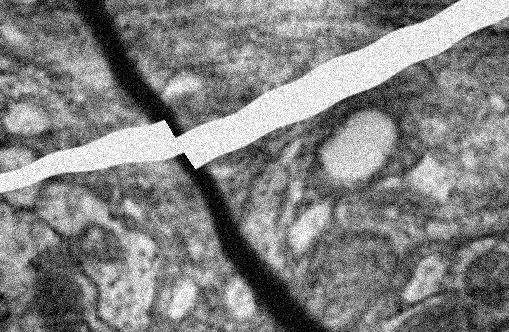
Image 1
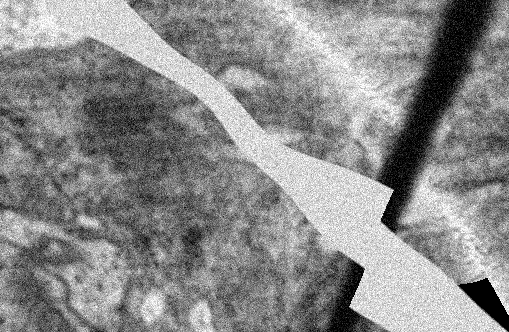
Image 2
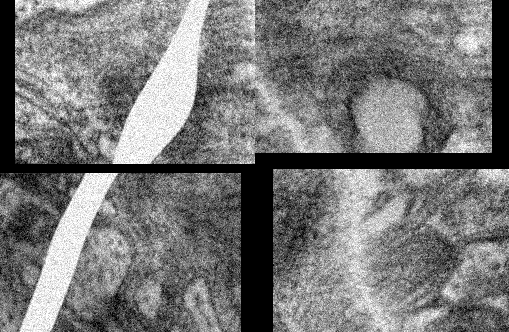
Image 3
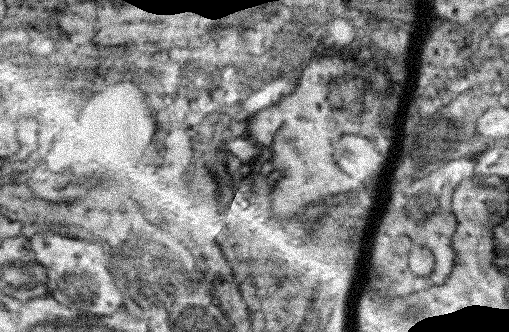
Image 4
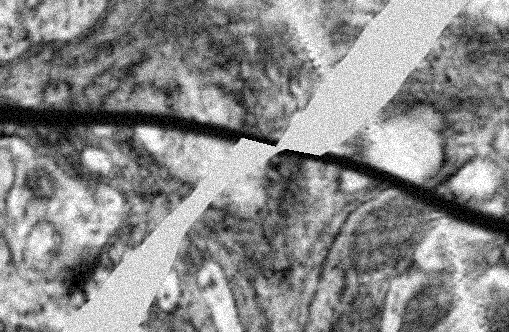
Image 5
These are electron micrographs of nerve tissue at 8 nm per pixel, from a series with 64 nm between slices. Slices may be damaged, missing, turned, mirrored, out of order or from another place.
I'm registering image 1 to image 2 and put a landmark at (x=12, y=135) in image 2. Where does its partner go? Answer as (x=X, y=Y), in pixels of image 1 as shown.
(x=51, y=91)

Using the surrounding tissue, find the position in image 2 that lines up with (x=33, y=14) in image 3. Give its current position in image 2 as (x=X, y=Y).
(x=20, y=53)

